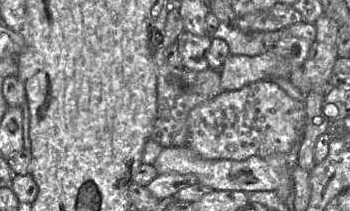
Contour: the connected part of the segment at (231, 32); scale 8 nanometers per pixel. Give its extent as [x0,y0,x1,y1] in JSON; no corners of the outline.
[212,22,265,56]

